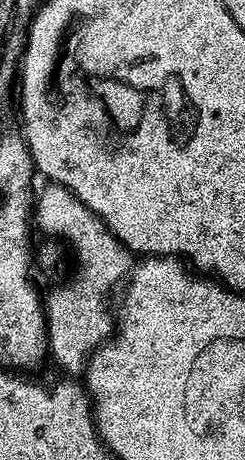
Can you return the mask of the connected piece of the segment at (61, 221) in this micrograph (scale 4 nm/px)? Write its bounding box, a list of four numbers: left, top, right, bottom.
[34,182,134,377]

